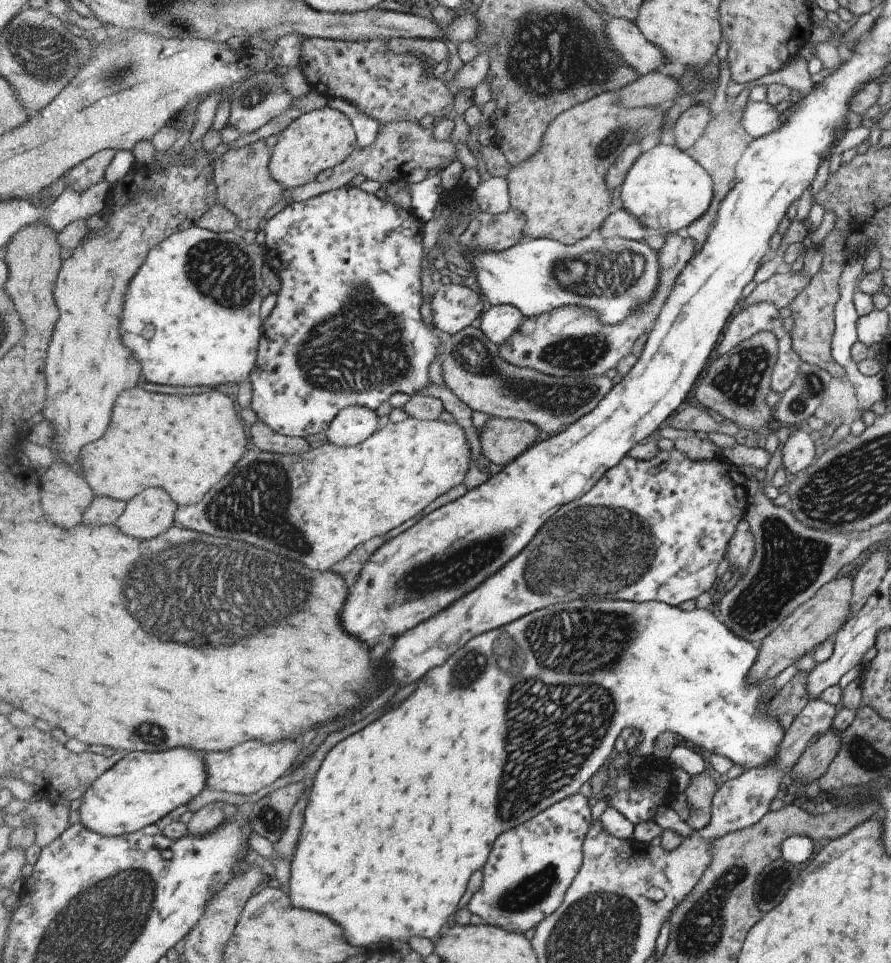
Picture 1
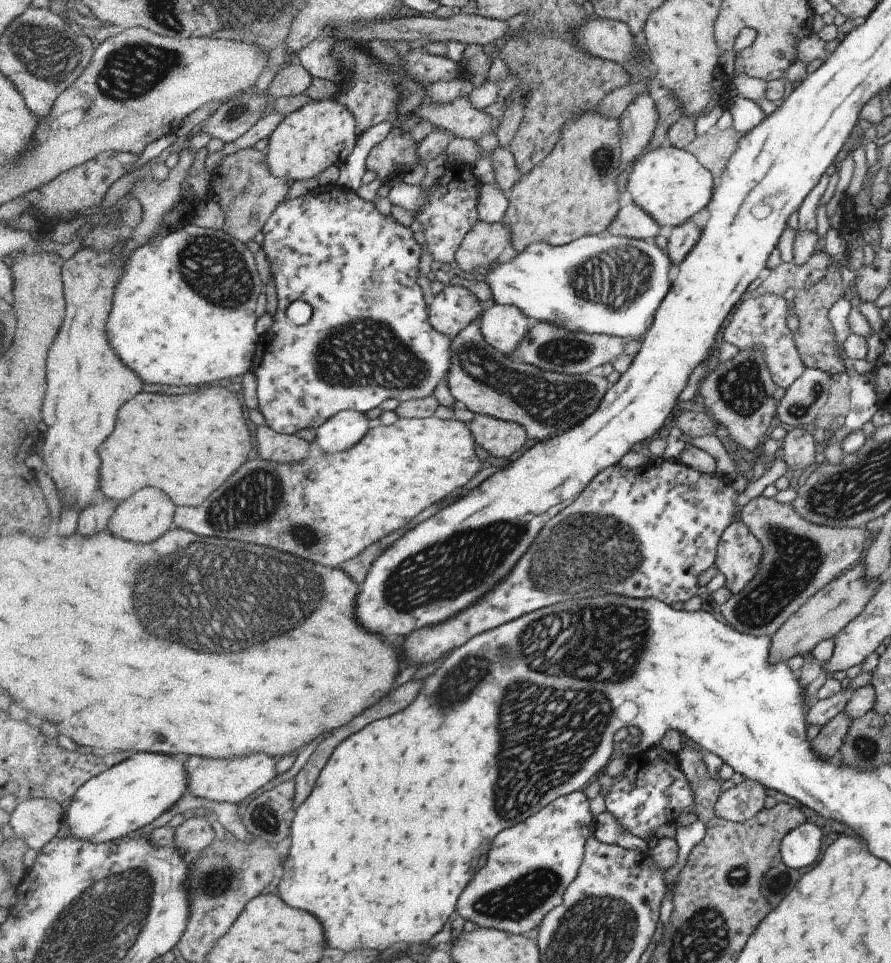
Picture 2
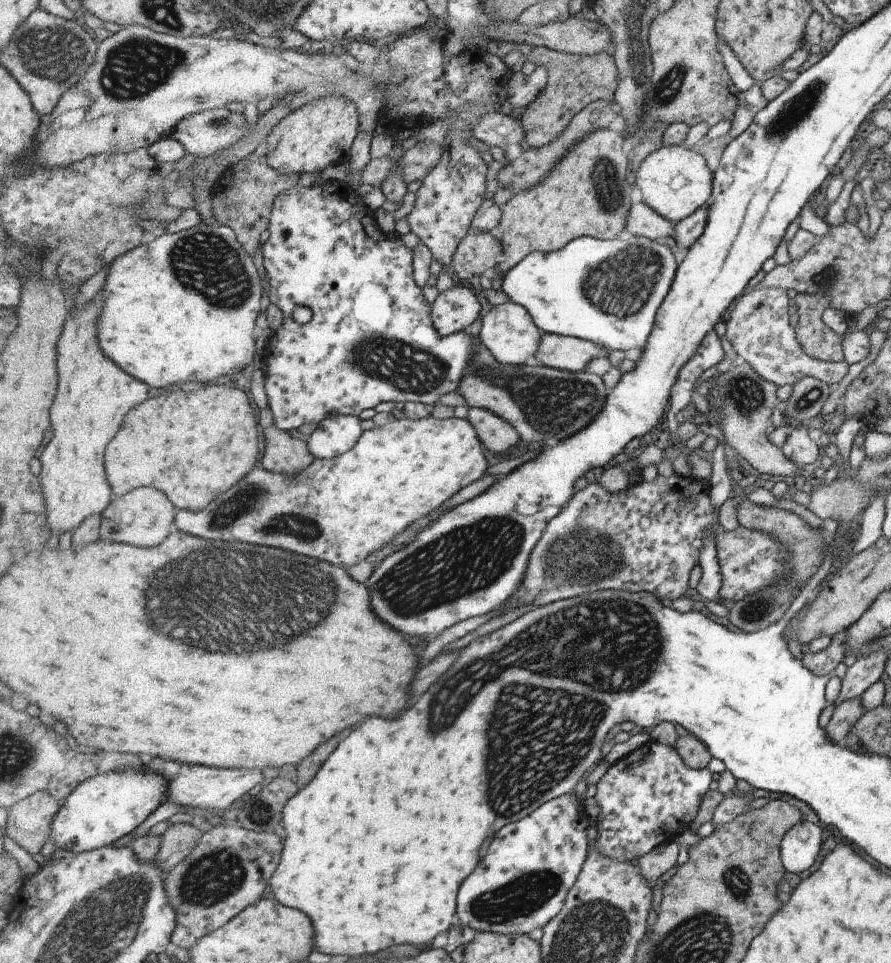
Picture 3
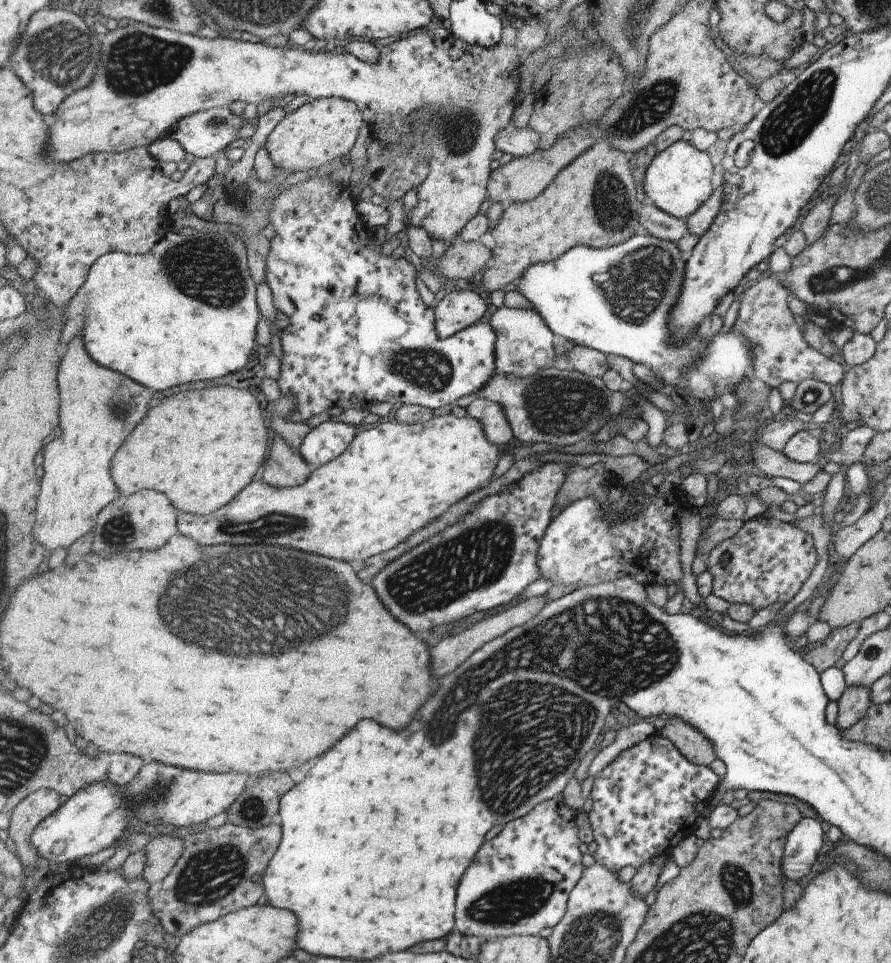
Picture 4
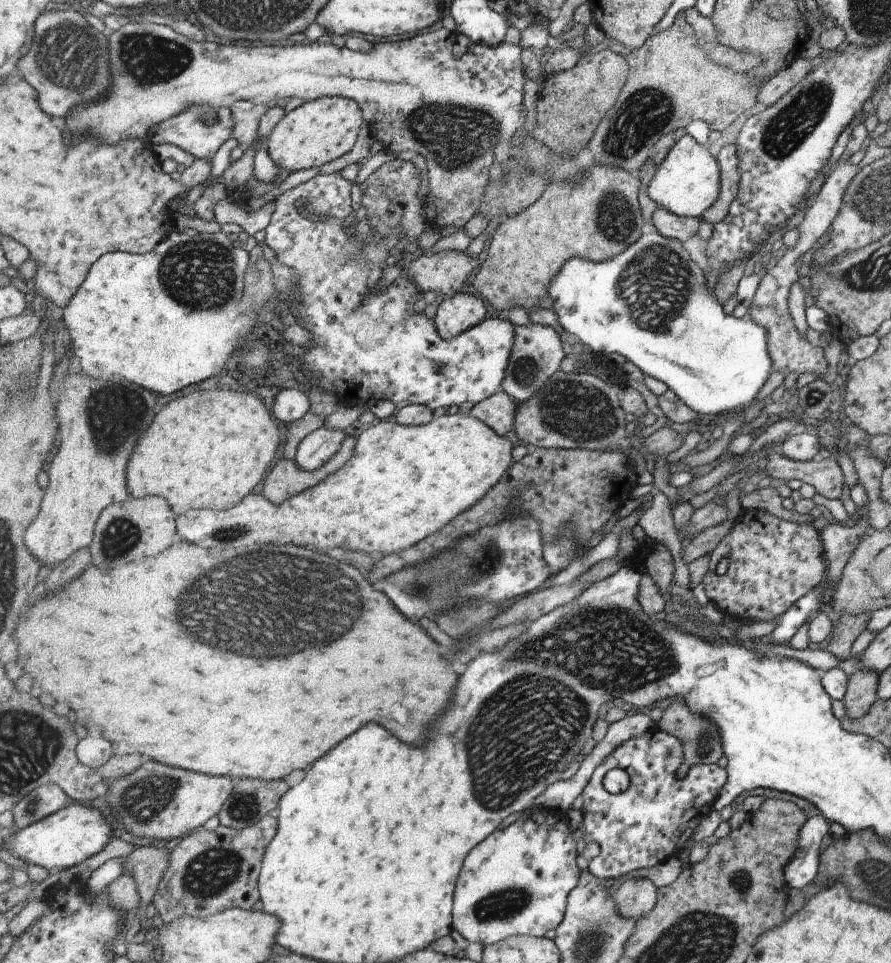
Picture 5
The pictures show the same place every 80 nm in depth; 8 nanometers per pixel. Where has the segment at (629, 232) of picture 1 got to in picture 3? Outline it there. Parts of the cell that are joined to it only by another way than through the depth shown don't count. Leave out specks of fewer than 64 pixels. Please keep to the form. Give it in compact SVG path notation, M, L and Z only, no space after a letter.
M635 199L629 209L626 230L638 237L647 237L654 241L662 241L667 236L674 236L675 225L663 215L640 199Z

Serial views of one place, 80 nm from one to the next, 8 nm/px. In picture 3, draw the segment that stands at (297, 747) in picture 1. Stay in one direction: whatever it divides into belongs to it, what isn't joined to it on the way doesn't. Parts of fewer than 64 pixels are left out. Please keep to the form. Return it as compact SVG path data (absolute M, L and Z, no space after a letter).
M160 758L148 760L151 762L149 766L154 771L163 773L172 782L168 802L194 806L195 808L211 808L211 810L227 808L265 780L262 769L208 767L207 765L180 763Z

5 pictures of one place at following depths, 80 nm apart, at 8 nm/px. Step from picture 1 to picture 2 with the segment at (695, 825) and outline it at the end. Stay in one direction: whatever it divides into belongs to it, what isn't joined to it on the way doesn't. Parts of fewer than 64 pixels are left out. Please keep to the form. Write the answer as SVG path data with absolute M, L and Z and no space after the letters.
M684 746L677 755L683 774L689 782L689 786L695 792L695 808L692 813L696 820L705 825L713 822L715 817L715 801L717 800L723 785L718 779L713 779L707 772L707 766L703 764L705 751L697 752L693 748Z

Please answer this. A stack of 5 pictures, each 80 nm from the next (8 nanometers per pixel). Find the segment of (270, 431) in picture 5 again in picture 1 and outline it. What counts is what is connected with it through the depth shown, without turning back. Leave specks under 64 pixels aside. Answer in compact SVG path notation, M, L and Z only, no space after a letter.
M143 388L131 389L131 392L123 392L123 396L119 398L119 404L115 404L115 416L113 416L111 422L109 432L106 432L98 441L86 444L80 454L80 463L82 464L83 473L88 483L99 497L113 497L129 502L138 494L141 494L144 491L143 488L161 486L161 488L165 488L165 490L173 496L173 500L175 500L177 504L195 504L195 502L201 502L201 500L205 498L205 494L215 486L215 482L221 482L221 480L235 468L235 464L243 458L245 450L249 450L249 445L247 444L247 430L245 430L243 420L241 420L239 414L237 414L237 408L235 408L233 400L231 400L227 394L217 391L217 389L196 395L168 395L145 391Z

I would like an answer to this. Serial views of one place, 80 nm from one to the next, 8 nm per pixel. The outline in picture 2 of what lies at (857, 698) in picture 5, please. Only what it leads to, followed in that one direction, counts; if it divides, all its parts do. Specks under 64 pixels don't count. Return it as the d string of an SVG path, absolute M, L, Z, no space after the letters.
M841 710L820 728L817 735L809 742L810 748L819 757L835 760L839 756L840 746L848 732L850 722L851 720Z

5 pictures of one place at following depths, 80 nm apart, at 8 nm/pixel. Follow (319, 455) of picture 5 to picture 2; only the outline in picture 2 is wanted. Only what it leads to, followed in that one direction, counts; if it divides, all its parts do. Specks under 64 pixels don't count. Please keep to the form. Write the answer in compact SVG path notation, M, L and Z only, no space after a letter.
M345 409L315 431L313 444L329 454L343 452L359 444L371 429L371 422L365 413Z

